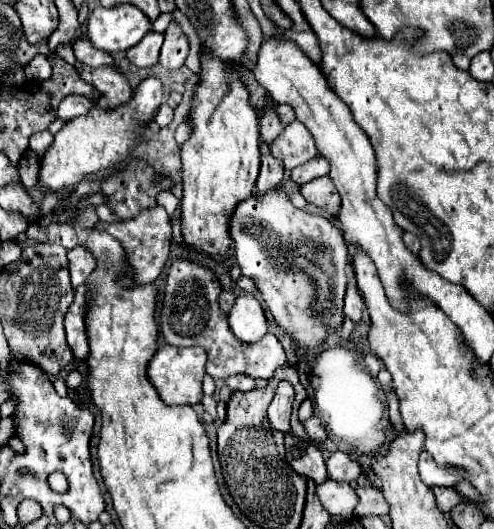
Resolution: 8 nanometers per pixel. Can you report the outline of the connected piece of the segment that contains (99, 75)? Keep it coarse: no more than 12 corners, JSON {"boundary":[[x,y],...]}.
{"boundary":[[76,67],[100,91],[96,107],[118,109],[132,99],[114,67]]}

